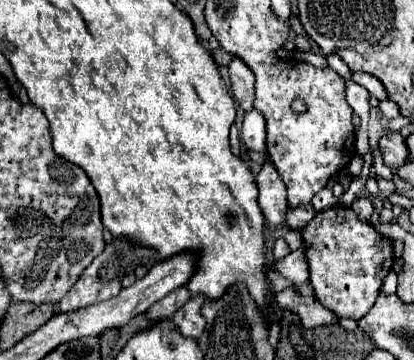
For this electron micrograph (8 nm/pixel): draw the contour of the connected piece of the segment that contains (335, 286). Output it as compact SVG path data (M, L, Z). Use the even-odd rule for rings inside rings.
M342 205L316 213L302 229L302 239L316 299L338 317L364 317L374 305L382 281L394 263L392 241L380 235L370 223L358 221L354 211Z

